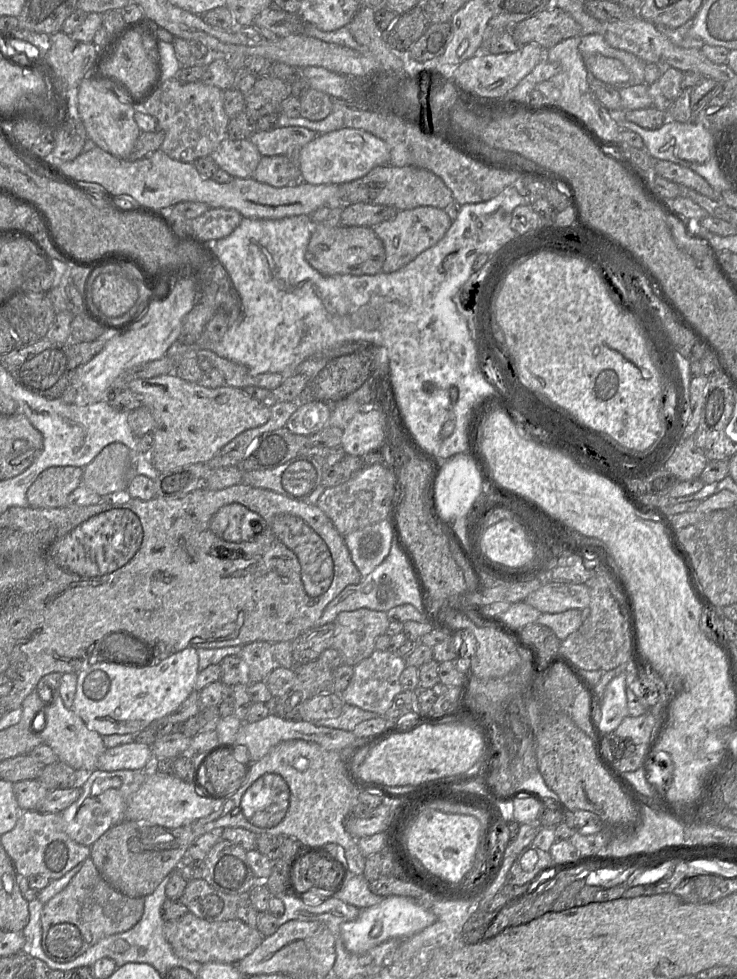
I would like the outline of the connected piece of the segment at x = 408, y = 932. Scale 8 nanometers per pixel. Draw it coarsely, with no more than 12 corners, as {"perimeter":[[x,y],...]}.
{"perimeter":[[388,896],[341,924],[346,949],[363,954],[432,925],[427,902]]}

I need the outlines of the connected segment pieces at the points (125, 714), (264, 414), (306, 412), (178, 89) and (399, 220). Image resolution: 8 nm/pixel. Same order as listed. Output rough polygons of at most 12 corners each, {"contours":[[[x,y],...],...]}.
{"contours":[[[198,654],[94,659],[71,709],[101,736],[137,735],[189,697]],[[174,373],[128,387],[155,420],[160,473],[207,463],[265,424],[243,388]],[[302,401],[285,427],[310,436],[328,425],[331,406]],[[166,80],[142,110],[180,162],[227,138],[223,90]],[[430,206],[372,227],[395,272],[439,242],[452,224]]]}

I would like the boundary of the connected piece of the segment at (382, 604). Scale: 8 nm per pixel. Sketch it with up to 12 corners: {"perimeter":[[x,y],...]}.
{"perimeter":[[392,540],[384,561],[325,608],[320,624],[344,611],[387,612],[420,596],[404,555]]}

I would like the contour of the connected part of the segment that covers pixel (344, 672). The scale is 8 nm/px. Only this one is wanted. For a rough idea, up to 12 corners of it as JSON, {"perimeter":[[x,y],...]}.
{"perimeter":[[375,649],[334,669],[347,704],[385,716],[403,691],[405,660]]}

